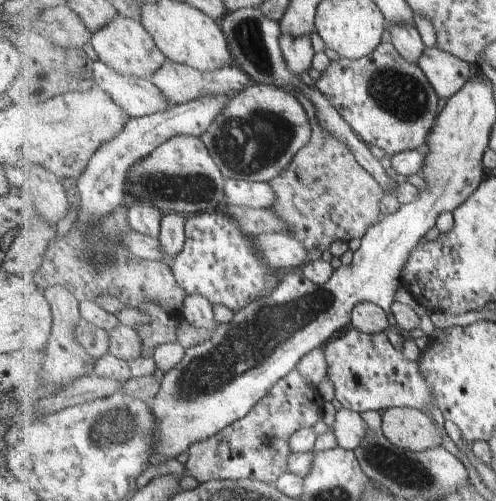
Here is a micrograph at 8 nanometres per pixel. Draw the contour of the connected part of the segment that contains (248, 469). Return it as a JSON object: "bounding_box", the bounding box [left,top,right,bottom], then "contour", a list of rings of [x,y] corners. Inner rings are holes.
{"bounding_box":[184,370,323,484],"contour":[[[295,370],[283,376],[271,388],[271,392],[261,398],[247,416],[236,420],[203,442],[197,442],[189,450],[189,459],[184,465],[185,476],[192,476],[200,483],[212,480],[256,479],[273,484],[287,470],[287,460],[293,453],[289,438],[295,432],[315,426],[323,420],[321,396],[316,385],[311,384],[301,372]]]}

